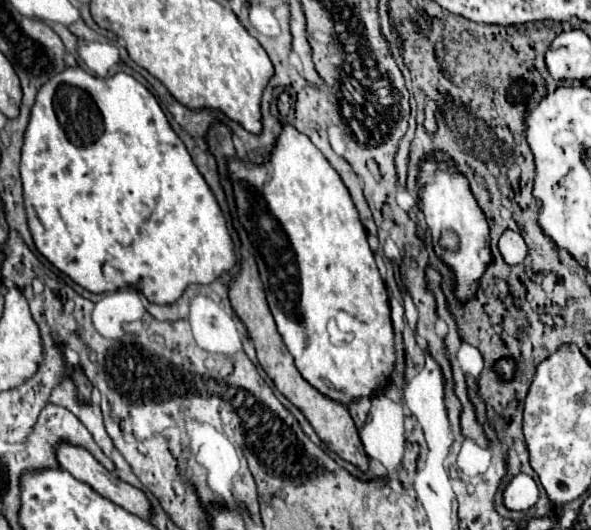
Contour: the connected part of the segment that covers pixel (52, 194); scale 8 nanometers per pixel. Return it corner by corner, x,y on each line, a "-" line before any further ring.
65,67
59,75
53,75
47,83
43,83
31,107
29,125
25,131
25,143
23,143
23,153
21,153
21,177
25,177
23,199
25,199
25,211
27,211
29,229
31,229
35,247
39,249
41,255
49,259
49,263
53,263
59,271
69,275
75,283
79,283
91,293
111,293
127,285
133,285
141,289
143,293
143,285
145,285
145,297
151,303
173,303
181,297
181,293
185,291
189,283
211,283
221,273
229,271
235,265
233,243
231,243
231,237
225,227
225,219
221,215
221,209
211,189
207,187
205,179
197,171
183,141
171,129
155,97
127,73
119,71
111,77
101,79
97,75
87,73
81,67

